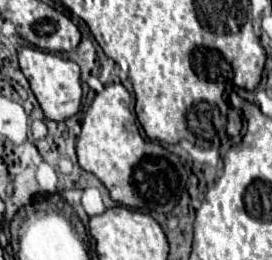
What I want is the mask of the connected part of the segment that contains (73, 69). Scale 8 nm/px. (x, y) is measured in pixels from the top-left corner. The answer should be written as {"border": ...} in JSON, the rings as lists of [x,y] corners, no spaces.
{"border":[[[24,47],[18,53],[18,59],[20,59],[20,69],[28,77],[30,89],[36,95],[46,119],[66,121],[68,117],[78,113],[82,101],[82,87],[80,87],[80,67],[74,61],[32,47]]]}

